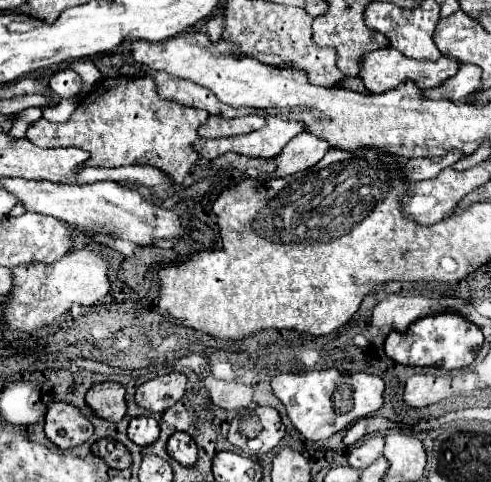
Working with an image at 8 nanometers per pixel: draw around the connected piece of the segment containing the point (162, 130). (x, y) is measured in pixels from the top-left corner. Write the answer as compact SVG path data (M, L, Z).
M114 77L102 79L94 91L84 95L66 123L40 119L30 125L26 137L38 147L84 149L92 155L88 161L90 165L154 165L182 185L184 177L200 157L194 153L194 141L198 139L198 127L206 123L208 117L210 115L202 109L160 99L152 77Z

